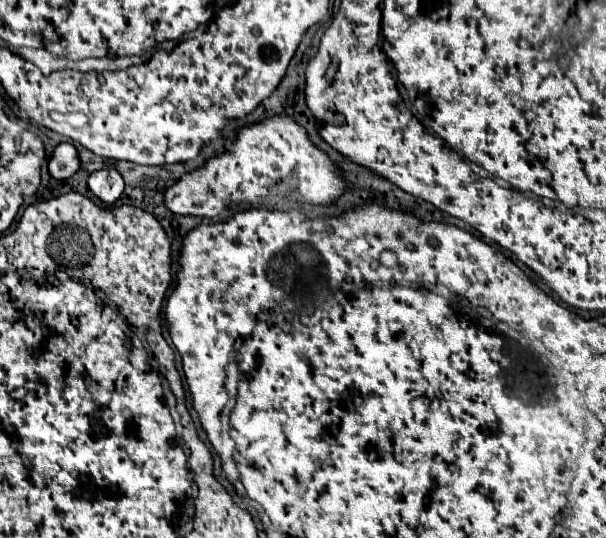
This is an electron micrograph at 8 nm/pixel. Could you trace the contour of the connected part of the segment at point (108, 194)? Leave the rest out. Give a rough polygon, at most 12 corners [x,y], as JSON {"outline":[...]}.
{"outline":[[105,167],[89,175],[89,189],[103,203],[123,193],[123,177]]}

